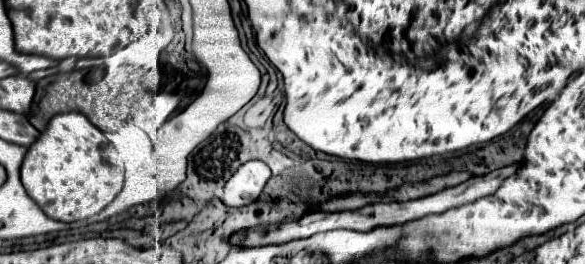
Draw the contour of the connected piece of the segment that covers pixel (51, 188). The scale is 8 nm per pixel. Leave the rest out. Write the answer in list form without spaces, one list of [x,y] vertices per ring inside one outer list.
[[[60,113],[50,119],[46,125],[44,133],[28,147],[28,153],[22,161],[22,185],[26,193],[40,205],[40,209],[56,219],[56,221],[78,221],[78,219],[88,219],[96,213],[100,213],[122,189],[124,183],[124,169],[116,167],[108,159],[108,139],[104,133],[90,123],[90,119],[82,113]]]

